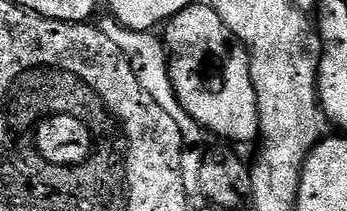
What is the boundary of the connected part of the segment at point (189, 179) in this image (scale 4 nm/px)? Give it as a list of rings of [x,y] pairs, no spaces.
[[[106,17],[106,20],[100,23],[100,30],[106,34],[108,41],[116,44],[116,49],[120,49],[120,53],[124,53],[124,57],[132,65],[140,85],[144,85],[144,90],[152,96],[152,101],[156,101],[156,105],[160,105],[160,109],[164,109],[164,113],[168,113],[168,117],[172,117],[172,121],[176,121],[176,125],[180,125],[183,144],[182,180],[184,181],[185,191],[188,195],[199,194],[200,165],[208,154],[204,139],[206,133],[199,123],[187,113],[184,105],[180,105],[180,101],[176,97],[172,77],[170,76],[170,56],[166,54],[165,42],[159,36],[157,39],[154,36],[156,34],[150,31],[133,31],[126,28],[113,17]]]

